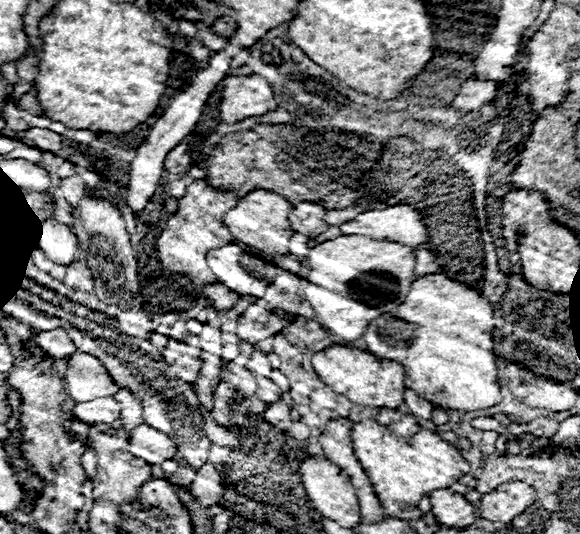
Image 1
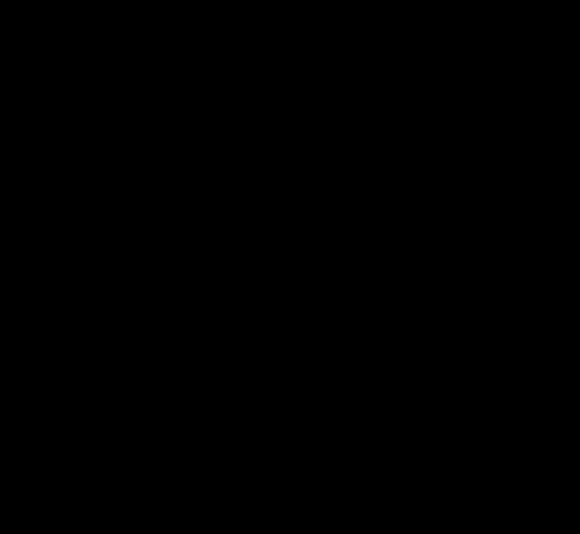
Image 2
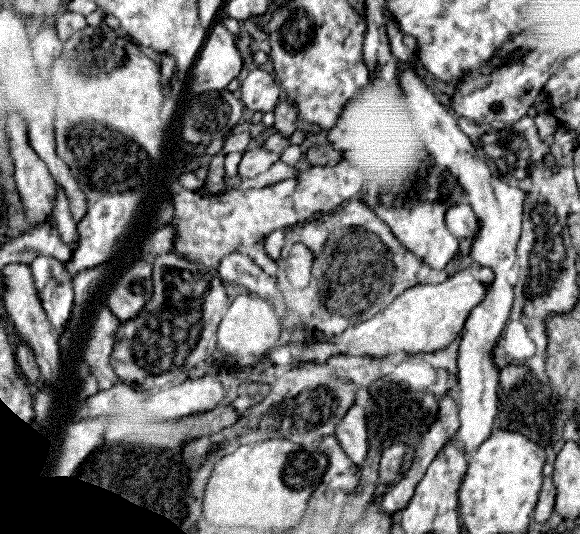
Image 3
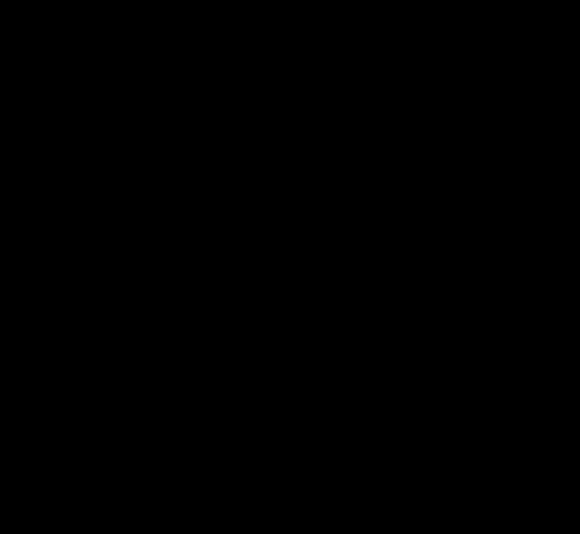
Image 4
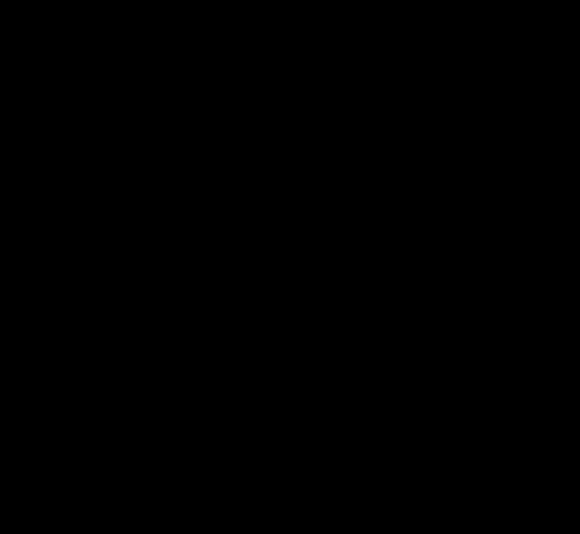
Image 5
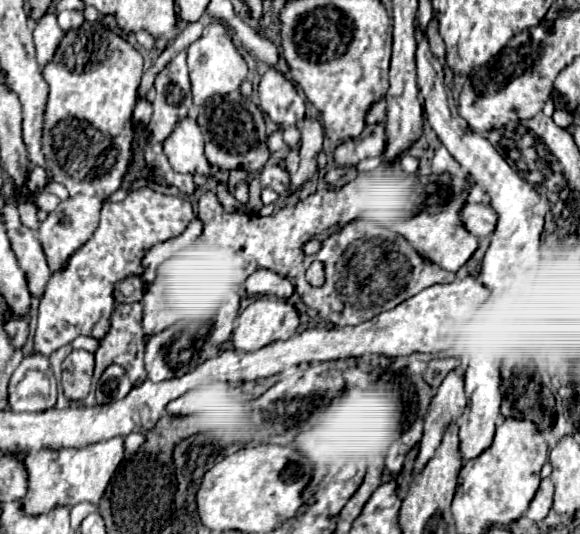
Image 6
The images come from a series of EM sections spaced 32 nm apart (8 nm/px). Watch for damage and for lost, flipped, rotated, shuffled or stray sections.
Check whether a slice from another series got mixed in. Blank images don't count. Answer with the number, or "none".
1

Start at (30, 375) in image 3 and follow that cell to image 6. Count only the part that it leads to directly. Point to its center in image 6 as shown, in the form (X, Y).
(18, 330)

